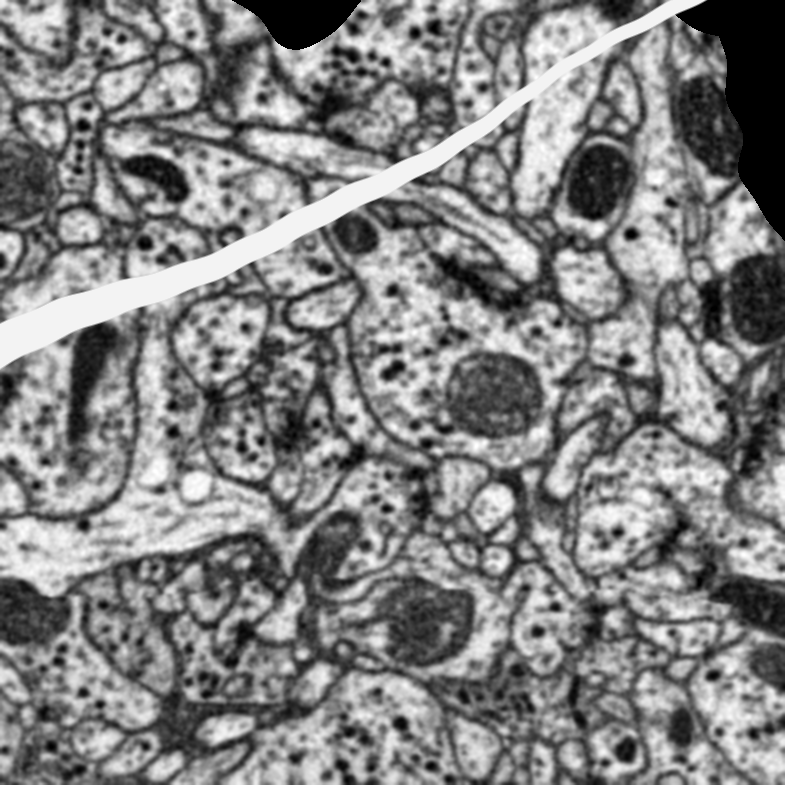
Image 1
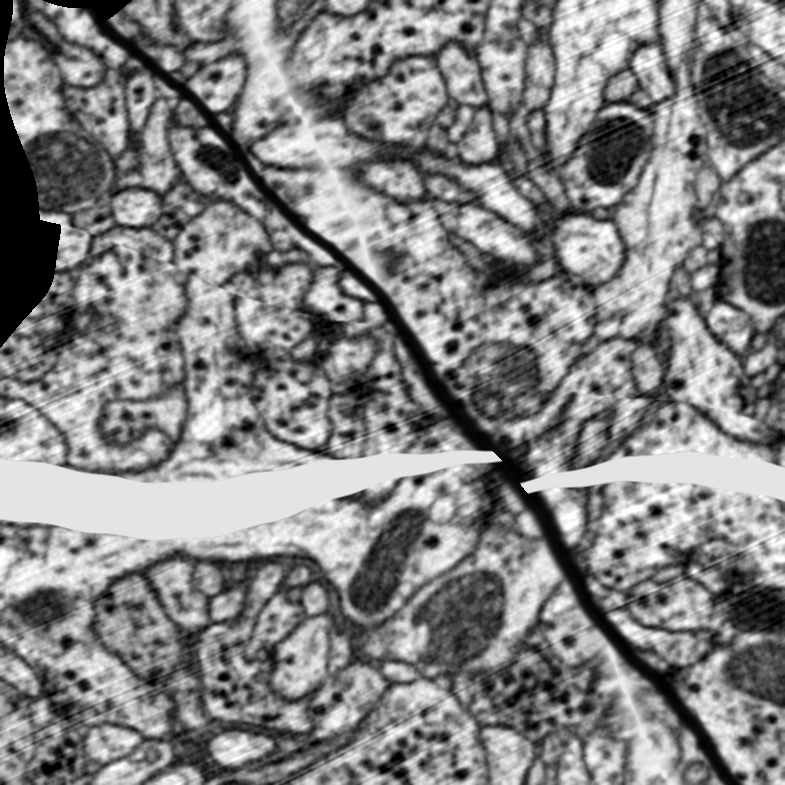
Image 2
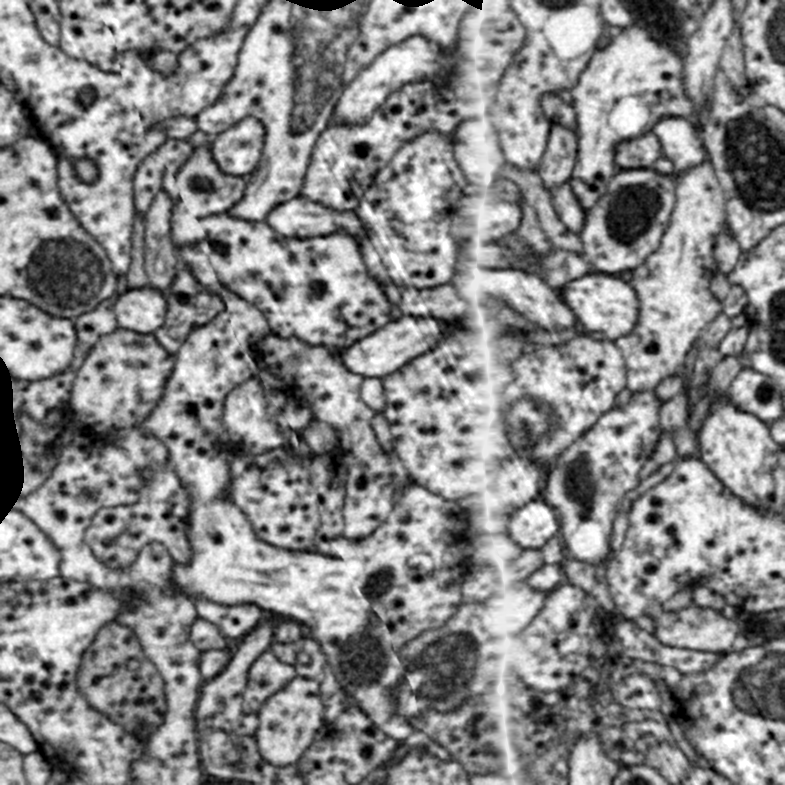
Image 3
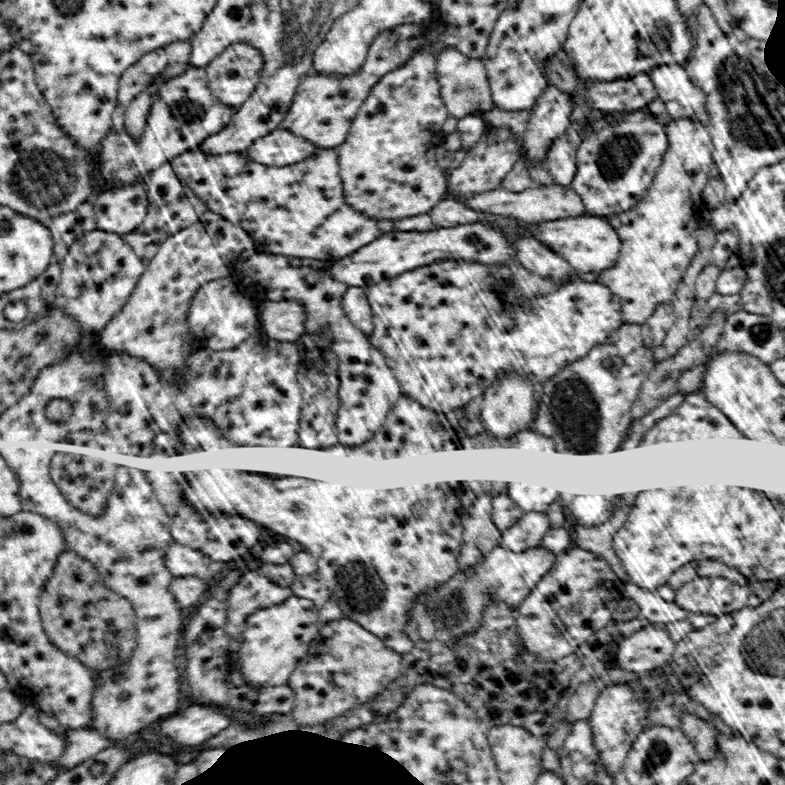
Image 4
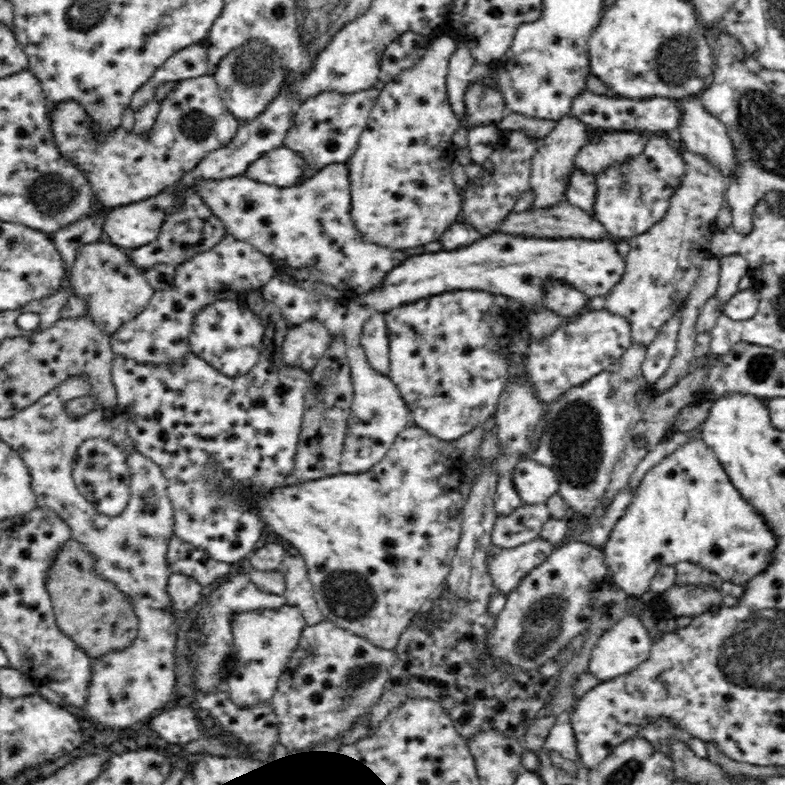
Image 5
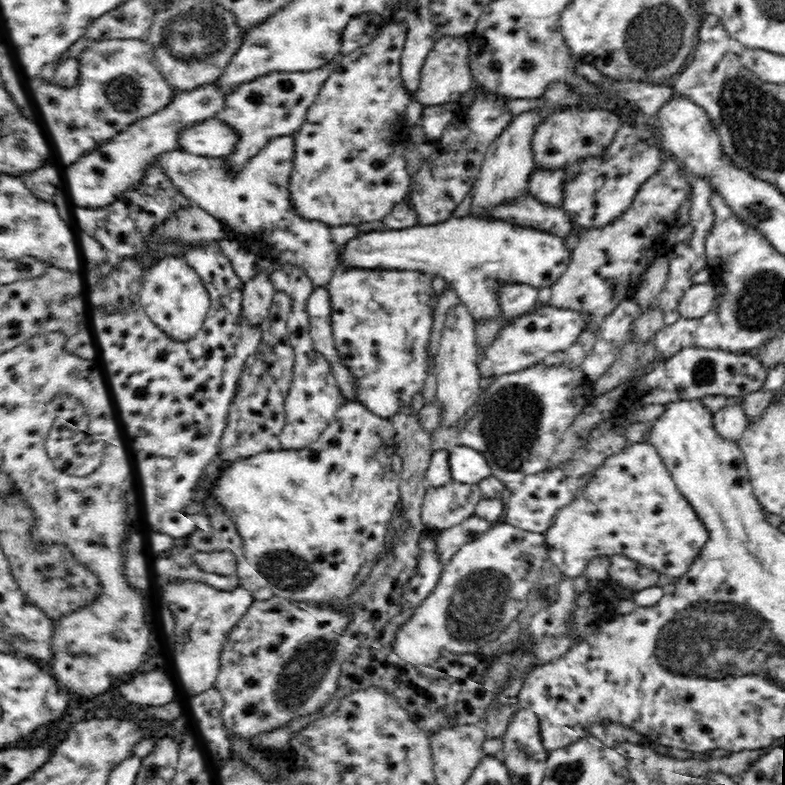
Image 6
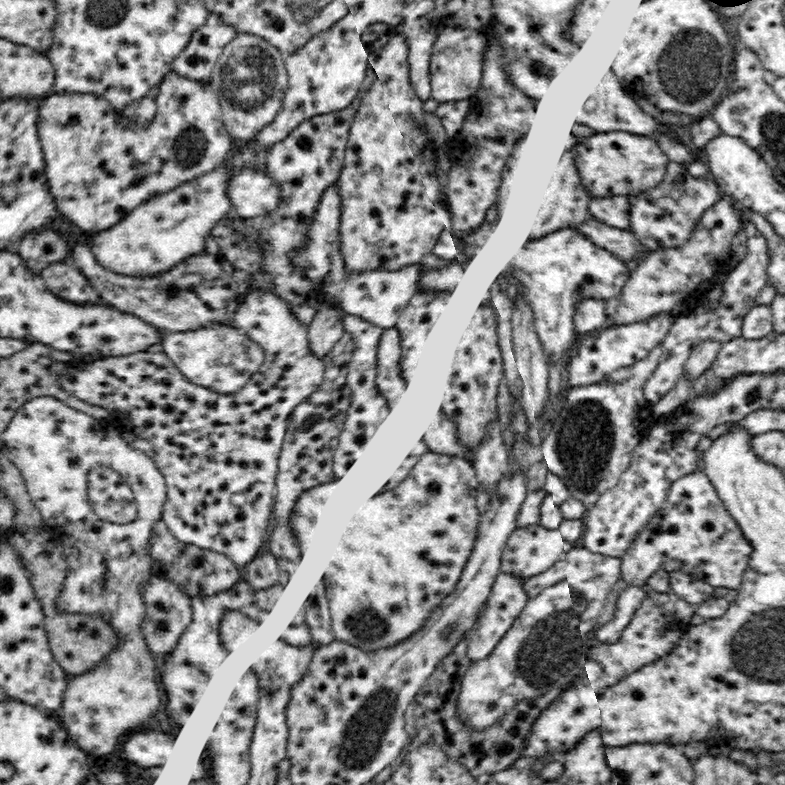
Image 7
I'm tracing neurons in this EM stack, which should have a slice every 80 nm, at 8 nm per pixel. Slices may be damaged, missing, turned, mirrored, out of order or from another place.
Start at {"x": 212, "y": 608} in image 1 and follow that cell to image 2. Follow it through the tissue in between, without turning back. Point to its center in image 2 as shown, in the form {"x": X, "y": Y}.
{"x": 224, "y": 608}

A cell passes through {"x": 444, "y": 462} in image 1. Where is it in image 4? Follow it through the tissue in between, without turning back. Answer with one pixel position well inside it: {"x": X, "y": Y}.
{"x": 507, "y": 405}

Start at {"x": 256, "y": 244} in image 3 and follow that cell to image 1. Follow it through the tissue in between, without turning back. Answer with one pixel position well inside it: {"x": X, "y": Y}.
{"x": 212, "y": 187}

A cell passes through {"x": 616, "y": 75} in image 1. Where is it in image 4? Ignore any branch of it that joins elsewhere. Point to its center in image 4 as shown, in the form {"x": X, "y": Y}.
{"x": 681, "y": 98}

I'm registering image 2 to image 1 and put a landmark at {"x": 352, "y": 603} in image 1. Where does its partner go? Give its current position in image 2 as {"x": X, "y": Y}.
{"x": 385, "y": 610}

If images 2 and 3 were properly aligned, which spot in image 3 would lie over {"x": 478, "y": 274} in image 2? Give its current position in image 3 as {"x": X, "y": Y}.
{"x": 503, "y": 325}

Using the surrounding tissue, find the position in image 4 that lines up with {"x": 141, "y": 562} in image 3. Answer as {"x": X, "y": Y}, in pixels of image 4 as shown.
{"x": 111, "y": 487}

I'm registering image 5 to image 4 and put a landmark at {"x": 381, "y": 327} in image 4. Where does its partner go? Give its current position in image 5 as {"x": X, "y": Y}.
{"x": 393, "y": 358}

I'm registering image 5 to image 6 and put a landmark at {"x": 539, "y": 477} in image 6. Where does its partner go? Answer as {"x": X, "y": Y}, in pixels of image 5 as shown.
{"x": 607, "y": 493}

